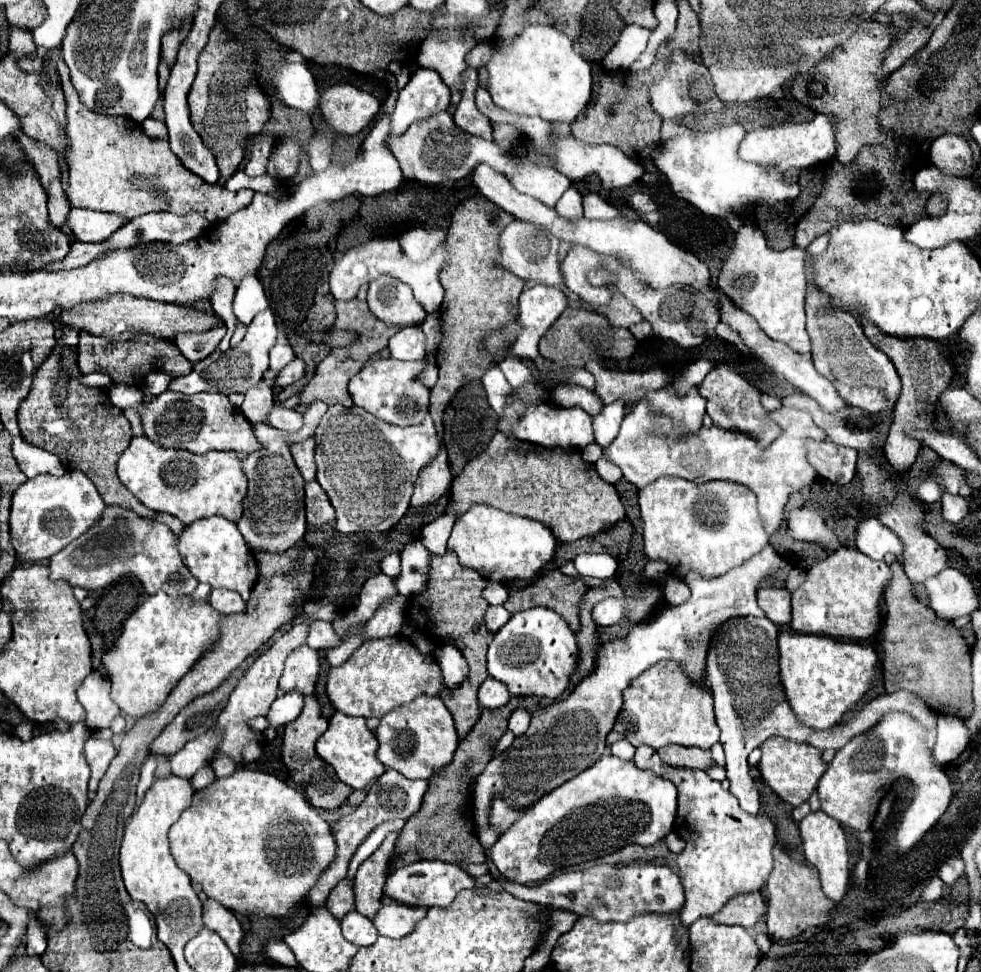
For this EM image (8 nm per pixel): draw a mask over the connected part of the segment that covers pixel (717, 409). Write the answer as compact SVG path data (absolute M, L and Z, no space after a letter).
M710 372L708 384L710 386L704 386L702 382L698 392L702 398L706 398L706 412L710 414L714 424L726 430L740 430L740 432L754 434L754 438L758 440L758 446L766 446L778 438L778 426L770 424L770 420L766 418L768 412L760 404L760 392L754 386L750 386L746 378L742 378L736 372L716 372L716 378L714 378L714 372Z

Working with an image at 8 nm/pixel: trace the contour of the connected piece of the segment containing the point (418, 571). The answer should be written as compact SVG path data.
M411 541L400 552L401 573L395 580L398 592L406 598L423 593L430 572L430 552L420 541Z

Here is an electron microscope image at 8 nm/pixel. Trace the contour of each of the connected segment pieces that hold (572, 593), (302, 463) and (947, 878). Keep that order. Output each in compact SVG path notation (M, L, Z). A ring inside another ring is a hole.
M550 570L540 576L536 582L522 590L514 590L506 600L504 608L512 614L520 610L528 610L534 606L544 606L558 612L564 620L568 620L574 632L580 630L580 602L588 592L588 586L582 586L582 578L572 578L562 574L560 570Z
M308 438L304 442L294 442L290 446L292 458L300 470L300 474L304 476L306 482L316 480L316 462L314 462L314 438Z
M950 858L950 860L946 860L946 864L942 864L942 868L940 868L940 878L942 878L944 884L948 884L948 886L956 884L956 880L958 880L962 874L964 874L964 862L962 862L962 858Z

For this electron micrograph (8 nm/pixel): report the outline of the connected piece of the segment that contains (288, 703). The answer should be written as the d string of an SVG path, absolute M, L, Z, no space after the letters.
M296 690L296 692L286 692L284 696L278 696L266 716L270 720L270 728L264 734L268 734L270 738L276 736L276 728L296 720L300 716L302 708L304 708L304 694L302 692Z

